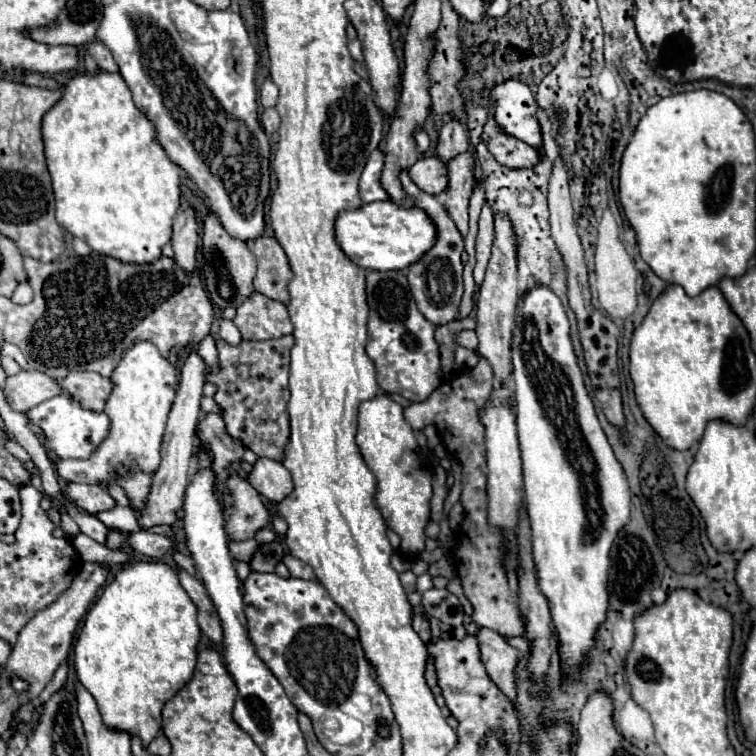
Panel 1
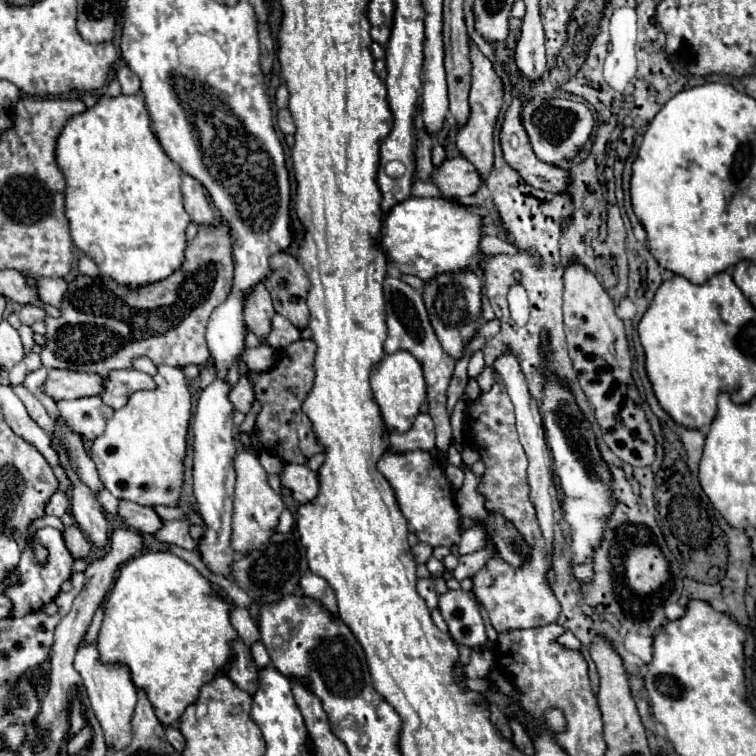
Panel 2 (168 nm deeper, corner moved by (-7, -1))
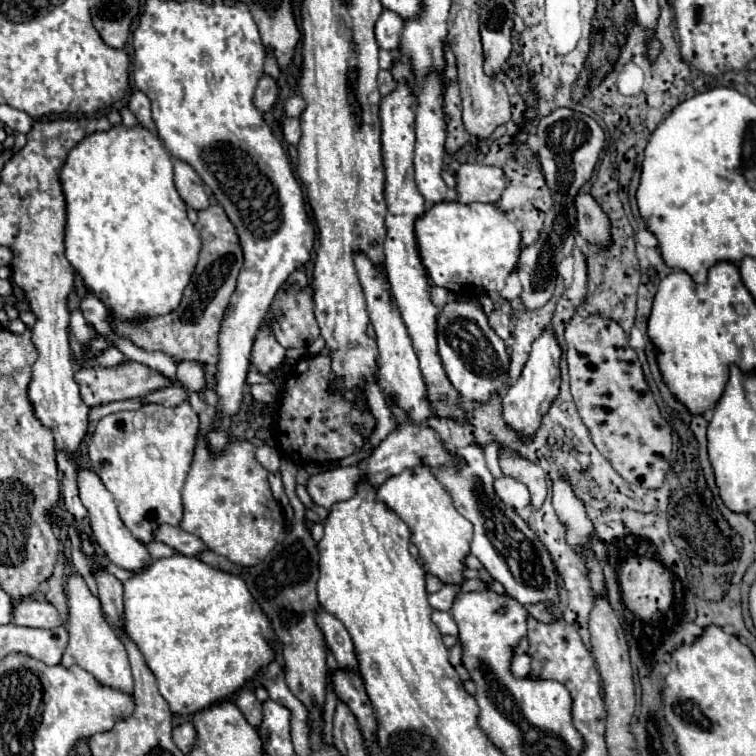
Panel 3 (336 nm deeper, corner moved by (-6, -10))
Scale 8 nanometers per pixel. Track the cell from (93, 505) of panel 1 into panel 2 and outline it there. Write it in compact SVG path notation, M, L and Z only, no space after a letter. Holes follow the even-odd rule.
M120 501L120 517L124 519L124 523L140 533L148 533L154 535L162 529L164 521L160 519L160 515L152 509L152 507L142 507L136 505L132 501Z

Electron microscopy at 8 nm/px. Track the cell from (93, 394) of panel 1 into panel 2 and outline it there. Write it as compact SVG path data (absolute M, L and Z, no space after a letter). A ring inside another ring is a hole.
M120 369L108 373L106 391L102 393L102 401L114 409L120 409L128 403L128 397L142 389L156 389L156 383L150 375L136 369Z

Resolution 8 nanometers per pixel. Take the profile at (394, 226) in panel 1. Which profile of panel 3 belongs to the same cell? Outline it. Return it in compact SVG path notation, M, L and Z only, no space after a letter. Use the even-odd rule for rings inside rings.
M439 202L415 220L415 240L431 286L443 286L459 296L501 292L521 252L519 228L493 204Z

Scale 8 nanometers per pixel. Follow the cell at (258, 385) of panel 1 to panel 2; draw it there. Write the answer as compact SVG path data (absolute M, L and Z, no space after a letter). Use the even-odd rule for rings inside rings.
M300 339L284 349L280 361L270 371L248 373L254 381L256 397L262 403L262 411L256 417L254 433L260 437L266 451L278 455L286 463L304 465L308 463L310 457L324 451L320 449L320 445L316 445L316 435L312 433L312 421L308 421L308 415L302 411L304 397L308 397L308 389L312 389L314 355L316 355L316 343Z

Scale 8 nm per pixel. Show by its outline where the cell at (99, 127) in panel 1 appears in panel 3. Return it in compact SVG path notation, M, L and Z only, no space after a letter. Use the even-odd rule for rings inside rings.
M143 124L127 128L111 126L77 142L61 168L61 186L67 200L65 256L81 274L101 302L119 318L143 318L167 314L179 306L179 298L195 270L201 250L197 228L187 220L185 202L179 198L173 182L173 162L163 142Z

